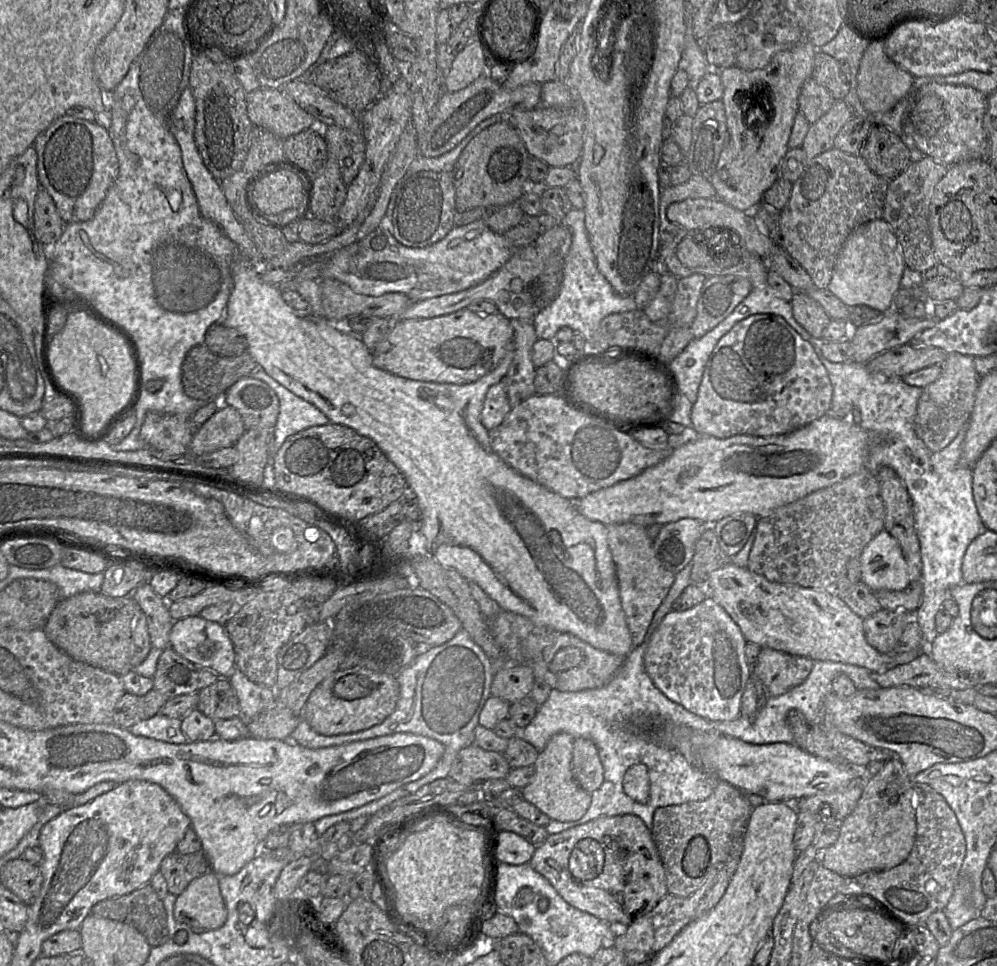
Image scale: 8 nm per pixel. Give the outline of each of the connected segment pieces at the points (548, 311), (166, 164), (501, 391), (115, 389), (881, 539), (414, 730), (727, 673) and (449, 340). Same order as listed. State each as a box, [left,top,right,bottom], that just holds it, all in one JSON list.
[[532,208,637,341],[48,9,238,451],[481,380,511,430],[48,312,133,435],[860,531,910,591],[290,629,492,793],[644,598,752,721],[372,308,514,385]]

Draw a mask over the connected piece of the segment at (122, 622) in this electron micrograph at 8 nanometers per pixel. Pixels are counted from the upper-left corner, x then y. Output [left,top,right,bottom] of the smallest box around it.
[43,592,140,676]

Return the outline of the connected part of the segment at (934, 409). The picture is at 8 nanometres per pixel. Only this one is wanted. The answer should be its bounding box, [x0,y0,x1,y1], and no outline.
[914,354,981,452]

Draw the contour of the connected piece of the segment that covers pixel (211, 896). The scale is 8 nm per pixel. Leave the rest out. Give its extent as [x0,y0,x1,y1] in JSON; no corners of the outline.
[174,871,227,933]

